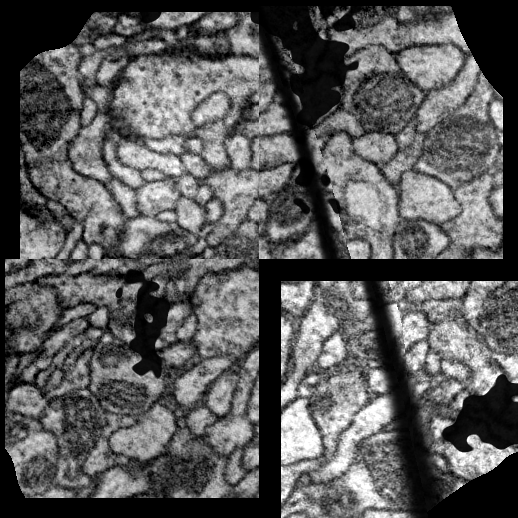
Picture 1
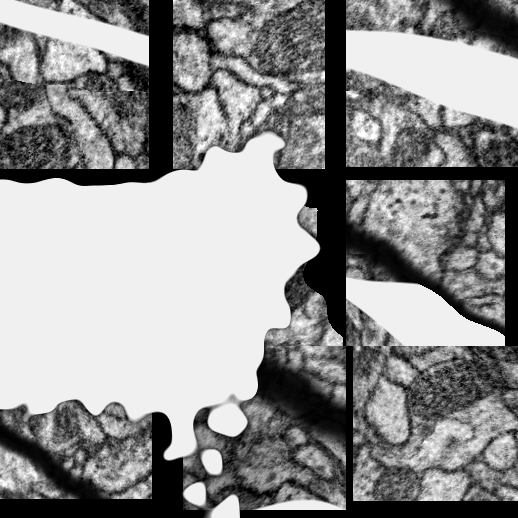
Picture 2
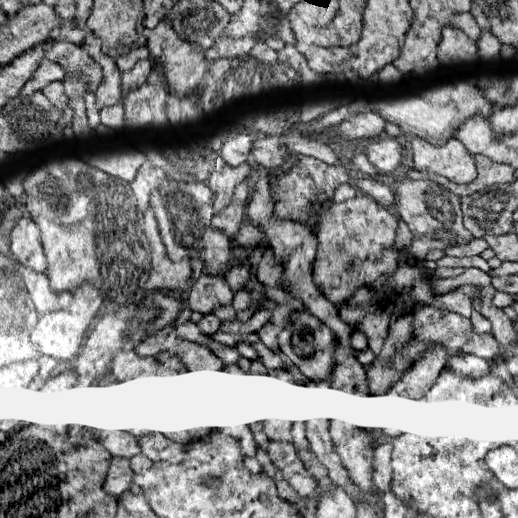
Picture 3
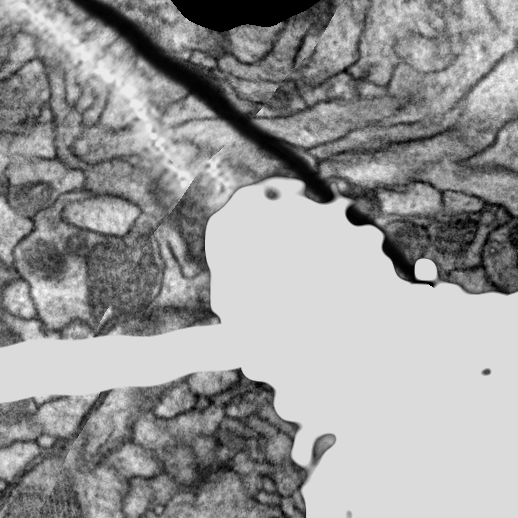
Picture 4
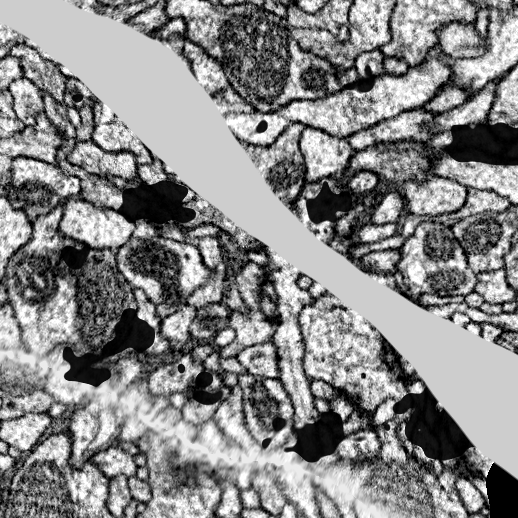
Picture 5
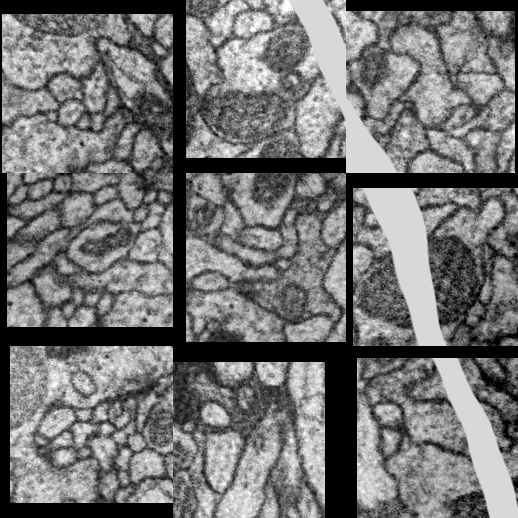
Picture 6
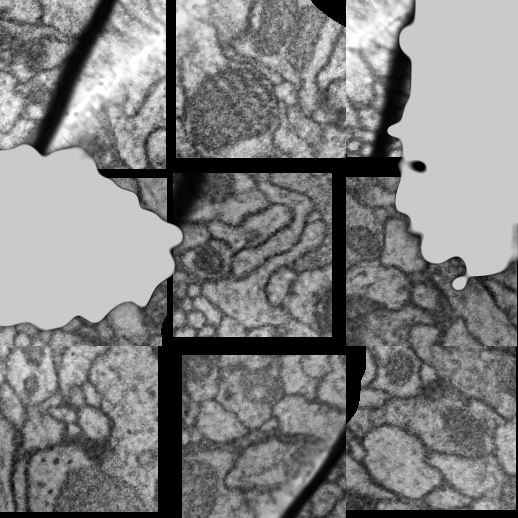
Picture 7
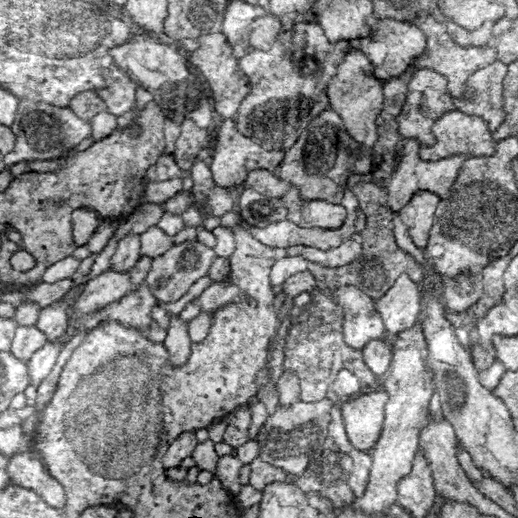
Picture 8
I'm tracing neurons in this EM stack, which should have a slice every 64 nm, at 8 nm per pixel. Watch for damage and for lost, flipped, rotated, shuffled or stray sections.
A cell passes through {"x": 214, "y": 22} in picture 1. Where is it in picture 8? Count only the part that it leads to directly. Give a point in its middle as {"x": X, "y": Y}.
{"x": 3, "y": 104}

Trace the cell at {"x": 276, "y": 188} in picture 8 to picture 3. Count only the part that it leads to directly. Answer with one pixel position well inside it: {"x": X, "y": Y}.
{"x": 216, "y": 249}

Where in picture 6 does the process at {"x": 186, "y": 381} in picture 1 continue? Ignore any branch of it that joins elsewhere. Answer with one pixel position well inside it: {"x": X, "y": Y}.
{"x": 213, "y": 414}

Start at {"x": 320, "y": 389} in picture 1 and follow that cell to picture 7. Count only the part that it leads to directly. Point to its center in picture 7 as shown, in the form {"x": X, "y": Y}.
{"x": 360, "y": 229}

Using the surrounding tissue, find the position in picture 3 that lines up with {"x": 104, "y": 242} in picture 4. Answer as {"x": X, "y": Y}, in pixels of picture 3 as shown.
{"x": 110, "y": 184}

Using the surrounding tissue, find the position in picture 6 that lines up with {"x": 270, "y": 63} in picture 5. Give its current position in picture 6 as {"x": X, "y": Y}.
{"x": 397, "y": 307}

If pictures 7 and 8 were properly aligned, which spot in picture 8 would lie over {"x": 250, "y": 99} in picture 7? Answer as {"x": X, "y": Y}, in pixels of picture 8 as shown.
{"x": 499, "y": 223}

